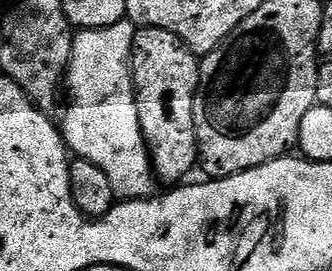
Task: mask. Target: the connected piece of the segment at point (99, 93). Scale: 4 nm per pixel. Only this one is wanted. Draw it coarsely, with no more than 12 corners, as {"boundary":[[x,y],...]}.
{"boundary":[[136,25],[75,31],[60,131],[119,201],[155,195]]}

